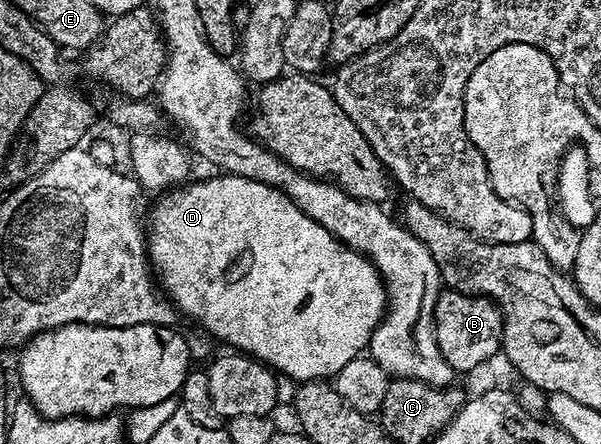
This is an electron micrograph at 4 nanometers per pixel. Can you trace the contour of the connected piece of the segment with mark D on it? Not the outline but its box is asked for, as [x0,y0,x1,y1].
[146,173,388,383]

